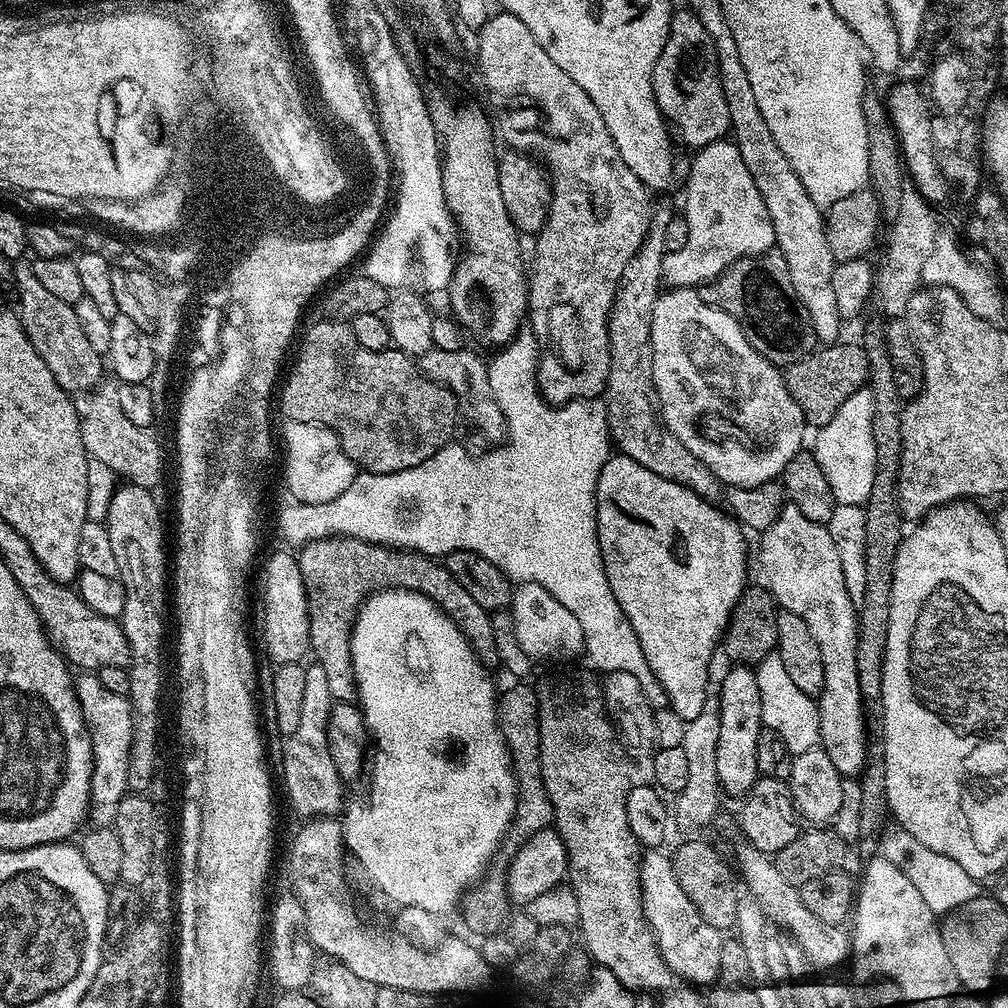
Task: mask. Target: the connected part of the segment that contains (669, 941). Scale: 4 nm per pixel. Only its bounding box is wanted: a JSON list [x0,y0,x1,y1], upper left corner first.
[640,850,722,986]

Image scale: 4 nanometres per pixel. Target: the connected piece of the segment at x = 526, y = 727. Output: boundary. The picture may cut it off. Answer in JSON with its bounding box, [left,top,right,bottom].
[458,682,553,938]

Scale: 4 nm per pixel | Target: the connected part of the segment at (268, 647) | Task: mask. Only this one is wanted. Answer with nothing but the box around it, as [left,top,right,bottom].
[260,552,310,665]

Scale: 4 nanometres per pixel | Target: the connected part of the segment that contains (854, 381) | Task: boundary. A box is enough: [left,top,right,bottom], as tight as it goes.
[784,342,868,426]

